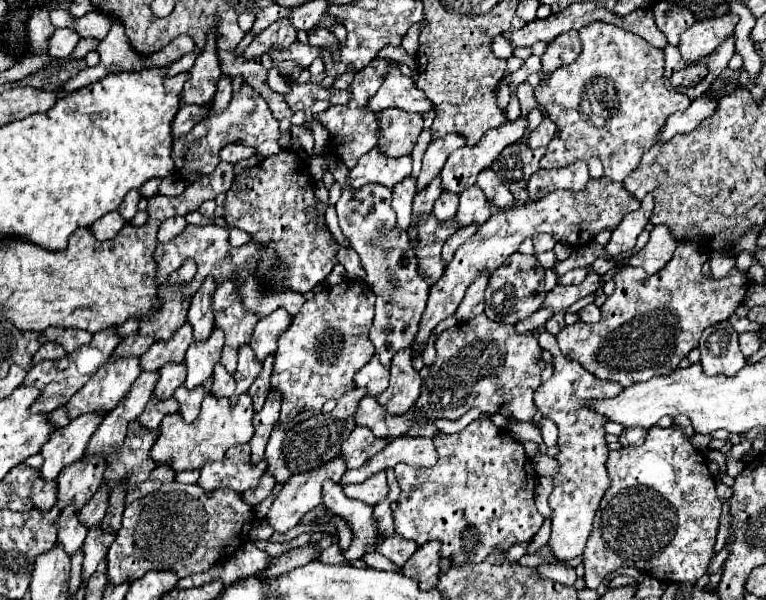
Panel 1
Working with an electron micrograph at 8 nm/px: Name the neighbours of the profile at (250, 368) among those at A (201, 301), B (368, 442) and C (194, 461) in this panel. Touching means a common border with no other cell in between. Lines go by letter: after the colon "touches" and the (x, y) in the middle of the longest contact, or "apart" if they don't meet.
A: apart
B: apart
C: touches (237, 399)

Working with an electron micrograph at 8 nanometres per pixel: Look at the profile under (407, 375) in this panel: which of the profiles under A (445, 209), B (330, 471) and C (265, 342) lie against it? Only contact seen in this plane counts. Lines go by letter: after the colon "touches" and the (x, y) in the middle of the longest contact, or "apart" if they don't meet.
A: apart
B: apart
C: apart

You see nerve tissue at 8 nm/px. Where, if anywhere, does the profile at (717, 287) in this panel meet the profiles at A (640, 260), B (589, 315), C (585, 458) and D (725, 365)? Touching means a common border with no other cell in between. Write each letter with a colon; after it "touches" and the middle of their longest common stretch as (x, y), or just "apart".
A: touches (659, 269)
B: touches (593, 322)
C: touches (583, 366)
D: touches (707, 327)

